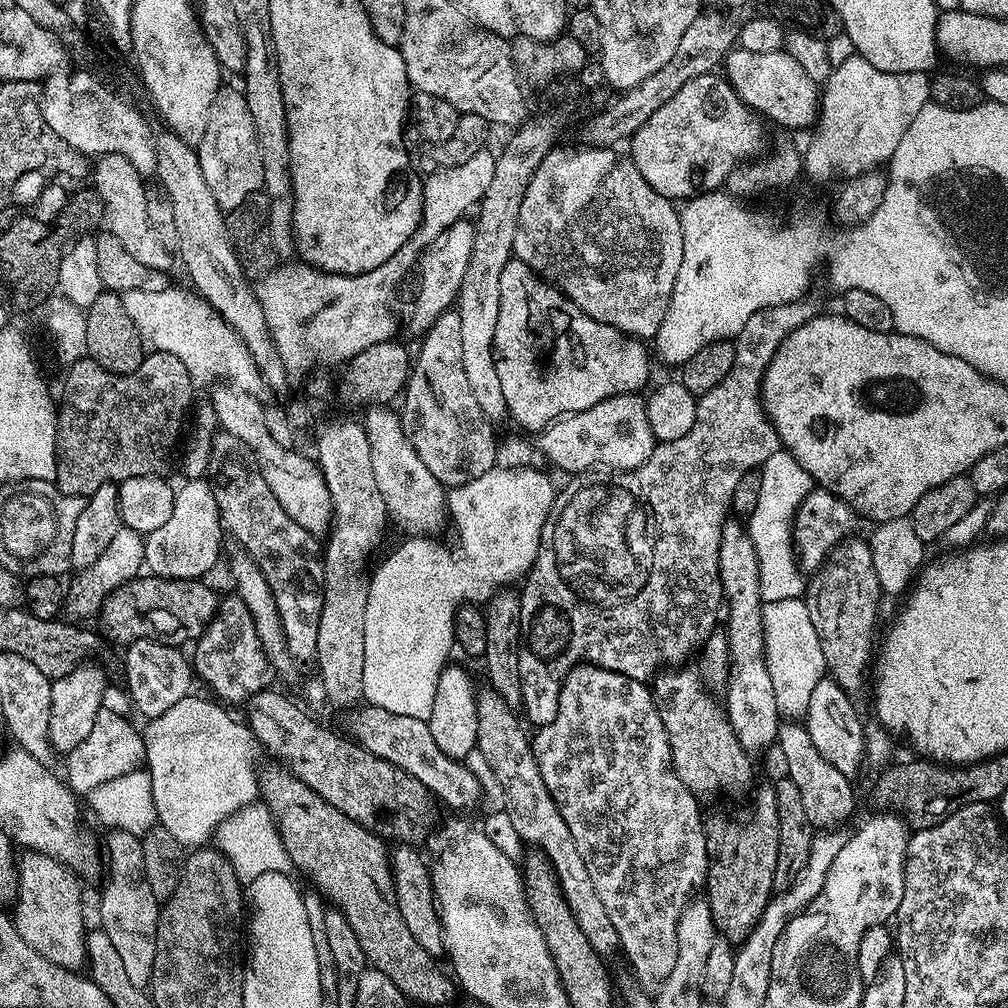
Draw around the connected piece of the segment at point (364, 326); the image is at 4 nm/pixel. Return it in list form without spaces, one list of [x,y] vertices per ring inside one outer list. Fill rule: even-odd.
[[[480,151],[462,165],[443,170],[432,170],[423,181],[424,209],[416,233],[400,247],[382,266],[357,276],[343,276],[322,272],[319,268],[303,262],[297,268],[273,268],[269,276],[255,285],[256,297],[264,308],[268,331],[285,369],[289,373],[300,368],[300,336],[304,348],[320,364],[336,363],[343,366],[353,360],[366,346],[374,346],[383,340],[391,340],[397,334],[396,320],[392,317],[392,299],[400,279],[411,264],[417,263],[421,252],[435,245],[436,240],[451,224],[456,224],[468,211],[479,205],[480,197],[486,194],[488,180],[494,178],[496,156]],[[260,284],[260,285],[259,285]]]

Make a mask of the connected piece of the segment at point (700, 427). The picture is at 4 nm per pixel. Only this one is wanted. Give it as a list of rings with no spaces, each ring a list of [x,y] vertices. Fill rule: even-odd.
[[[809,298],[795,300],[792,304],[779,304],[758,310],[742,326],[739,336],[735,337],[734,343],[736,353],[734,354],[734,366],[730,374],[714,390],[710,390],[705,396],[699,397],[696,402],[696,421],[690,430],[682,438],[665,440],[657,443],[652,449],[650,458],[642,466],[638,466],[633,472],[625,472],[621,475],[621,487],[640,488],[642,490],[642,478],[650,478],[650,484],[664,484],[664,498],[654,504],[652,508],[652,518],[654,518],[654,528],[644,528],[644,532],[596,532],[596,528],[548,528],[542,526],[542,538],[538,546],[538,554],[532,562],[532,568],[523,581],[524,590],[519,593],[521,600],[521,636],[520,636],[520,653],[518,654],[518,670],[521,678],[521,694],[523,696],[522,711],[528,715],[528,720],[535,726],[543,726],[554,722],[554,714],[558,710],[558,698],[560,697],[560,688],[564,684],[564,679],[568,677],[568,671],[575,668],[578,664],[597,664],[600,668],[605,668],[611,672],[622,674],[626,678],[635,680],[651,681],[661,670],[669,666],[679,665],[692,651],[699,649],[707,641],[717,627],[716,619],[722,616],[722,601],[725,599],[724,586],[720,583],[720,539],[722,530],[730,516],[732,508],[732,495],[734,490],[738,490],[738,482],[742,482],[742,474],[755,472],[759,470],[766,458],[770,454],[781,451],[782,445],[778,434],[774,430],[772,423],[768,421],[768,415],[764,413],[764,401],[760,398],[760,387],[764,381],[764,372],[770,366],[772,356],[782,346],[782,342],[788,334],[796,328],[798,324],[804,324],[817,315],[818,308]]]

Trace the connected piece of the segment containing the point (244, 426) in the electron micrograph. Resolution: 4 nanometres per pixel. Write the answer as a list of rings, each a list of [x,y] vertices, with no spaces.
[[[220,382],[212,392],[210,407],[216,412],[219,427],[227,435],[238,438],[245,449],[254,457],[254,463],[260,467],[262,478],[266,478],[266,486],[274,490],[274,498],[278,504],[302,530],[320,536],[329,531],[332,523],[332,505],[328,502],[328,491],[324,476],[319,467],[295,447],[278,446],[274,438],[270,438],[270,430],[266,430],[265,405],[260,404],[259,395],[243,392],[231,382]]]

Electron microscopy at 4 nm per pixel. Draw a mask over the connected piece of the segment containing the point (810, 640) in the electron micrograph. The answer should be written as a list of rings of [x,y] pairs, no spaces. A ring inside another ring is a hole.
[[[806,603],[800,605],[800,620],[796,624],[776,624],[772,632],[764,632],[764,652],[767,669],[775,688],[776,705],[789,719],[796,720],[807,715],[810,697],[818,682],[825,679],[827,669],[820,640],[813,627]],[[788,628],[796,628],[796,644],[788,644],[792,636],[784,636]]]

